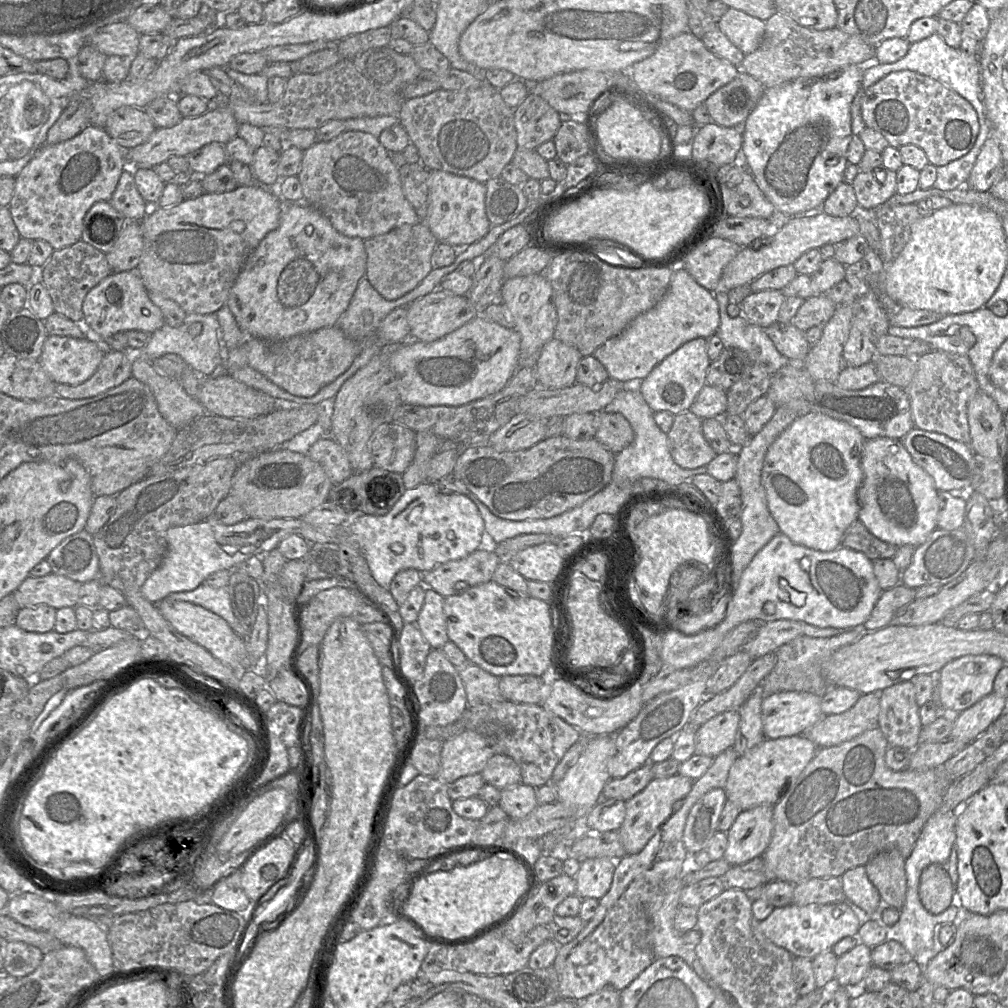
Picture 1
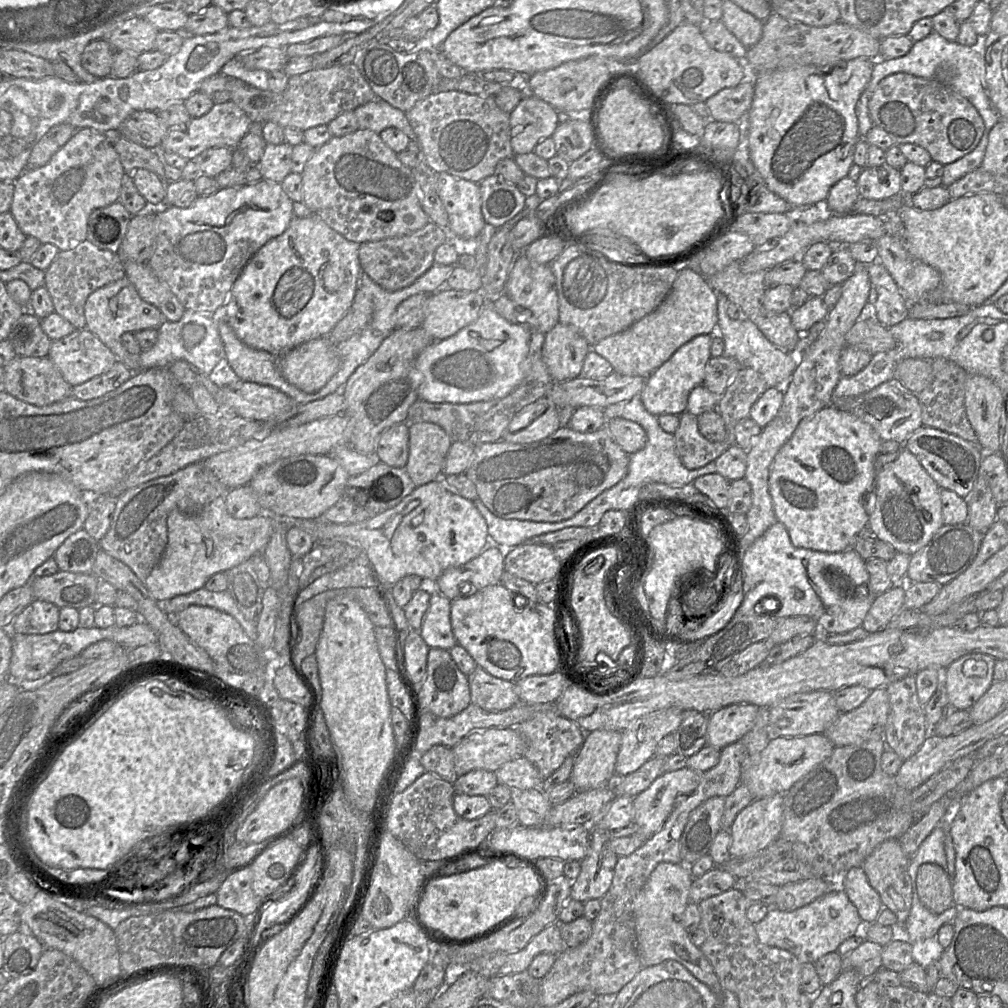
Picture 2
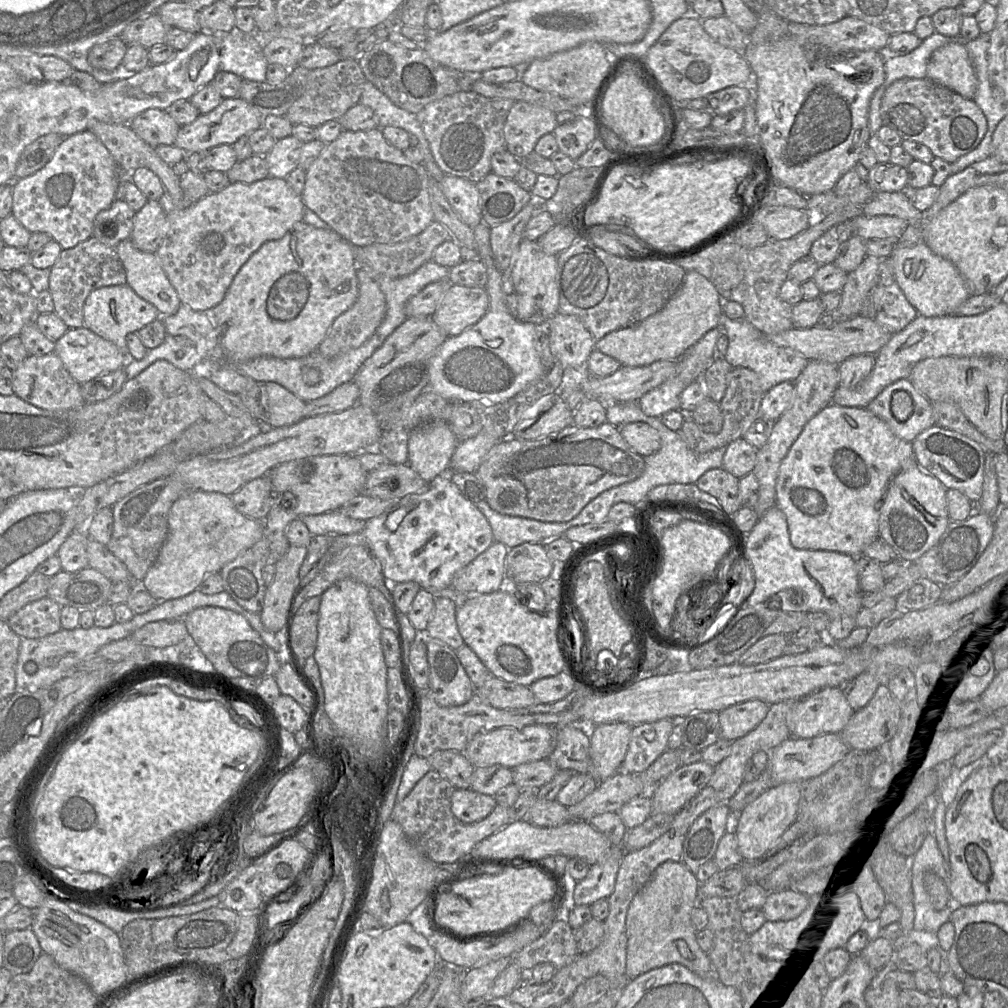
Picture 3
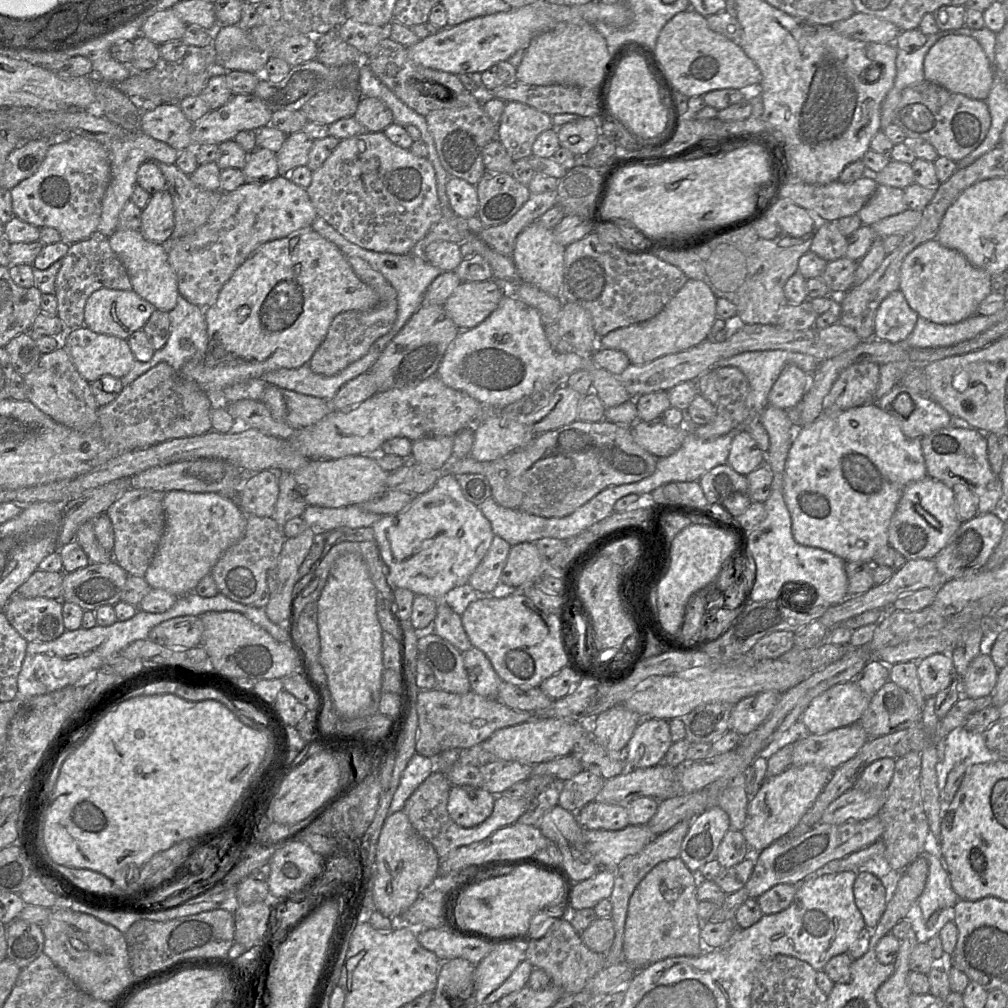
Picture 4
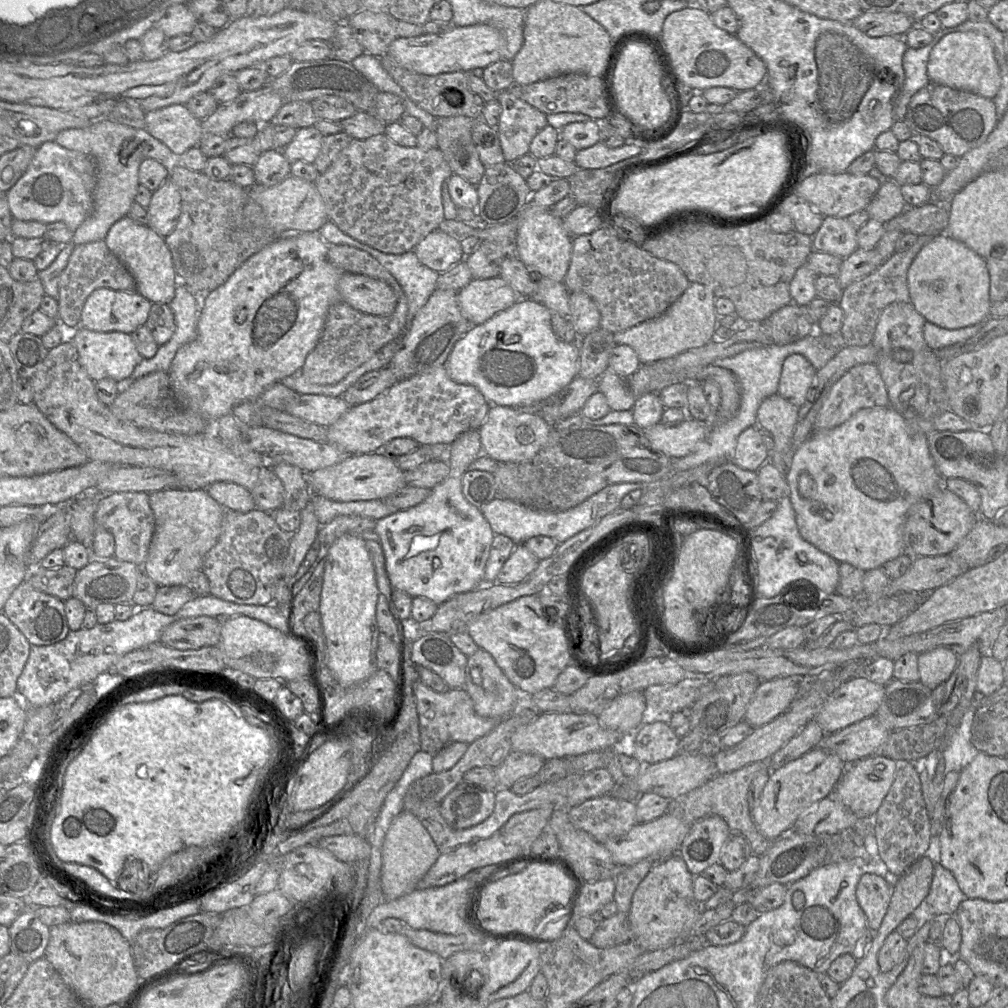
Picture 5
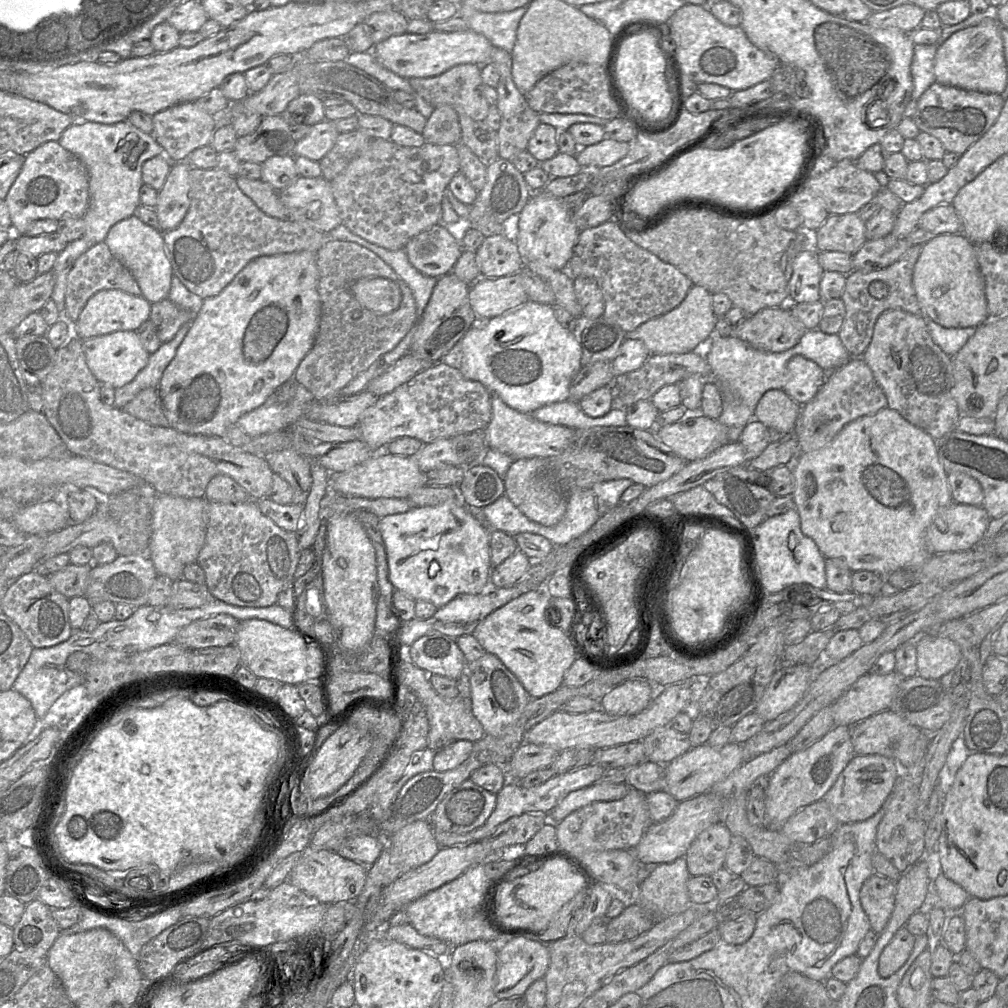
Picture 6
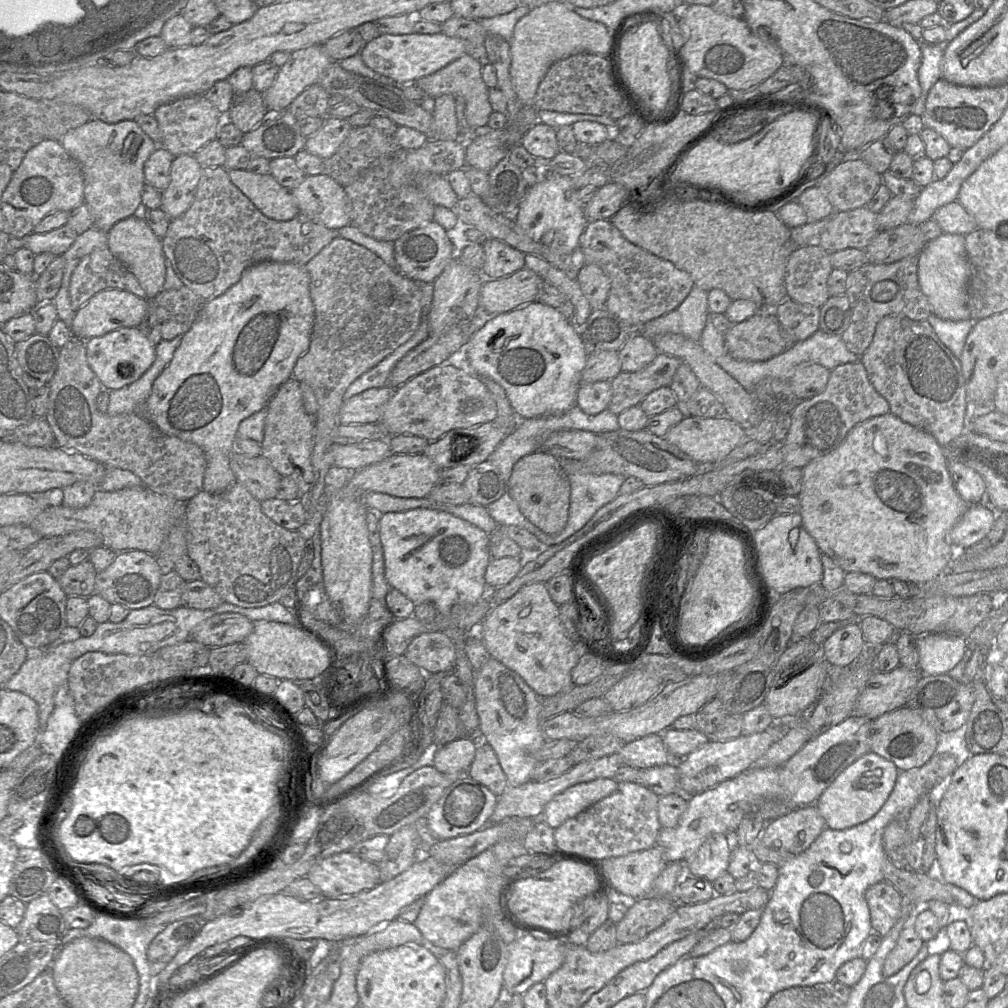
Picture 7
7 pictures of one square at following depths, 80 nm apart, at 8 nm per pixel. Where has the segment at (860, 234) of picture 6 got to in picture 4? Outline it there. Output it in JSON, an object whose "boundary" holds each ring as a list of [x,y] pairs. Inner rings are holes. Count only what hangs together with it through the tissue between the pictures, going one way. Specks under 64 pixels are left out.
{"boundary":[[[837,221],[815,224],[812,232],[811,252],[828,262],[845,257],[848,238],[840,232]]]}

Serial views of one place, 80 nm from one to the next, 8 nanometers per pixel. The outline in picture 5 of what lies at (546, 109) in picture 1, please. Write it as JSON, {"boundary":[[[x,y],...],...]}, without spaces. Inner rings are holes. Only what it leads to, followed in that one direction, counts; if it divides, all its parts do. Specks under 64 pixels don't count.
{"boundary":[[[508,89],[497,95],[501,105],[497,128],[507,163],[529,153],[530,144],[547,122],[547,114],[514,96]]]}

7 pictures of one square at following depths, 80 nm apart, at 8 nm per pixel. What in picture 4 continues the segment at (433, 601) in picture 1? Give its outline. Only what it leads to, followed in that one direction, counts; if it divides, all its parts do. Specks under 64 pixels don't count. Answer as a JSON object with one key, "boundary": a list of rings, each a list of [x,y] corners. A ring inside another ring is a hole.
{"boundary":[[[438,603],[436,617],[429,630],[446,639],[460,652],[473,647],[462,626],[461,616],[445,603]]]}

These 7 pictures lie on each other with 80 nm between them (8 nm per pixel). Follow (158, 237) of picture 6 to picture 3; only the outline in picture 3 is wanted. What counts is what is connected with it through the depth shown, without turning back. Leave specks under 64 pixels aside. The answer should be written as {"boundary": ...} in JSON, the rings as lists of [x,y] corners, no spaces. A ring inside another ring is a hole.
{"boundary":[[[130,238],[122,240],[114,249],[124,266],[127,284],[133,291],[154,305],[161,316],[175,314],[181,301],[156,253],[137,249]]]}

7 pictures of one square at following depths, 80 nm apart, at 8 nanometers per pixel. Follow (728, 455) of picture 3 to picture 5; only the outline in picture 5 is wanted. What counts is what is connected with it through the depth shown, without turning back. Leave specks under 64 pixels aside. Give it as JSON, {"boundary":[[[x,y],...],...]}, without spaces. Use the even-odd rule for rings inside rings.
{"boundary":[[[755,425],[745,429],[738,437],[733,463],[742,469],[757,471],[769,460],[761,429]]]}

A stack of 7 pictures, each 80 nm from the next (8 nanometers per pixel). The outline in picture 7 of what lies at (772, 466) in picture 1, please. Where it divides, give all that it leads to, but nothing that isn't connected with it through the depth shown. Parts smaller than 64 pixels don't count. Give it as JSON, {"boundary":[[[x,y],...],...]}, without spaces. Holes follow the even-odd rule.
{"boundary":[[[891,412],[886,413],[884,415],[876,416],[869,418],[861,423],[858,423],[855,425],[846,435],[842,443],[834,449],[832,452],[821,456],[813,461],[811,461],[809,464],[807,464],[805,467],[802,468],[803,472],[803,480],[802,480],[802,489],[801,492],[799,493],[798,497],[801,502],[801,511],[800,514],[802,516],[802,521],[803,521],[803,527],[805,530],[813,537],[815,542],[817,543],[821,553],[828,555],[830,558],[834,560],[834,562],[840,566],[845,572],[862,572],[862,573],[867,573],[871,574],[874,576],[876,579],[900,579],[904,581],[912,581],[917,584],[923,584],[929,580],[932,580],[939,576],[940,574],[944,573],[946,570],[949,570],[949,565],[955,555],[955,550],[962,550],[963,549],[956,549],[950,544],[950,537],[949,537],[949,532],[953,528],[953,526],[959,521],[959,519],[965,514],[965,512],[969,509],[970,505],[975,505],[975,504],[968,504],[965,502],[957,493],[952,477],[949,473],[948,470],[948,464],[947,464],[947,459],[944,455],[943,452],[943,447],[937,442],[935,437],[931,435],[930,433],[919,429],[917,427],[914,427],[910,425],[909,423],[904,422],[901,420],[899,417],[895,416]]]}

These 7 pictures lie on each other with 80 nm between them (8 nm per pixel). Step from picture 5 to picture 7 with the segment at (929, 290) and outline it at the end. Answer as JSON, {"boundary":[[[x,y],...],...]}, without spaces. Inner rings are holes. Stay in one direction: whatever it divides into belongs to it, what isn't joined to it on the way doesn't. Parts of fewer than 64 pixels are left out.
{"boundary":[[[942,233],[929,241],[919,255],[918,282],[927,297],[934,315],[946,320],[971,319],[968,286],[971,266],[968,260],[965,235]]]}

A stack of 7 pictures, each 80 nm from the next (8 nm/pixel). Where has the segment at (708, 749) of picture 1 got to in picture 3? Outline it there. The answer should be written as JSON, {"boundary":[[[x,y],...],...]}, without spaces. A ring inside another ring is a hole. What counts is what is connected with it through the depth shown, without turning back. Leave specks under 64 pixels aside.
{"boundary":[[[749,700],[720,711],[719,739],[733,742],[747,735],[766,717],[769,707],[761,700]]]}

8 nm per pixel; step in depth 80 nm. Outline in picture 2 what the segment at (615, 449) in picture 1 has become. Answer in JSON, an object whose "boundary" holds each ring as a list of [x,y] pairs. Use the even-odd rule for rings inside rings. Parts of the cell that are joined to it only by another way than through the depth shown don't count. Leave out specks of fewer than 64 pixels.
{"boundary":[[[623,418],[607,420],[605,428],[611,438],[628,454],[643,449],[647,443],[647,434],[643,427]]]}

